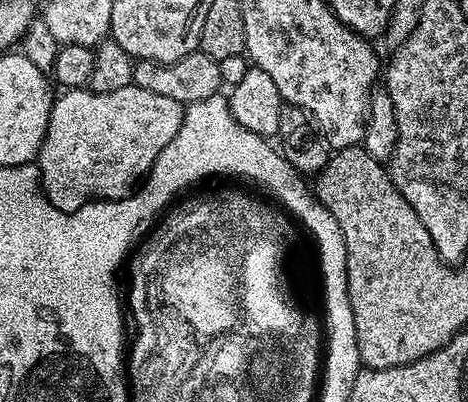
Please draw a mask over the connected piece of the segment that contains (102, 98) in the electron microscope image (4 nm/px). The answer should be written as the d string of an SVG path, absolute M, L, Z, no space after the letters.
M133 84L119 88L116 92L96 92L89 88L67 89L54 98L46 135L36 159L42 193L57 210L65 214L76 212L95 200L130 197L136 186L134 181L149 172L162 149L172 144L176 132L182 127L183 109L183 103Z

